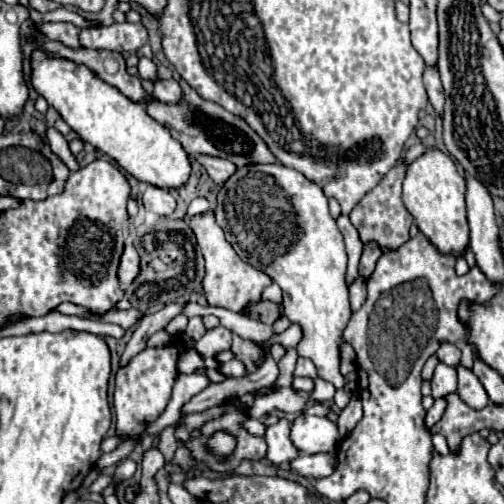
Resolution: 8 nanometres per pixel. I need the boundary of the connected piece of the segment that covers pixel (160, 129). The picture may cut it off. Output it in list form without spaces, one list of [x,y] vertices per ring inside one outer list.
[[[36,50],[32,54],[32,86],[38,90],[38,94],[42,94],[48,100],[50,106],[54,106],[60,112],[60,116],[66,120],[66,124],[84,142],[90,142],[94,148],[98,148],[100,152],[114,158],[120,164],[120,168],[124,168],[128,174],[132,174],[138,182],[146,182],[156,188],[162,188],[162,190],[182,188],[188,182],[188,178],[192,174],[192,164],[190,164],[186,150],[180,146],[180,142],[176,138],[172,138],[172,134],[164,126],[160,126],[160,122],[150,118],[140,104],[128,100],[114,86],[108,86],[106,82],[96,78],[86,66],[76,66],[74,62],[68,62],[62,58],[48,58],[42,50]]]

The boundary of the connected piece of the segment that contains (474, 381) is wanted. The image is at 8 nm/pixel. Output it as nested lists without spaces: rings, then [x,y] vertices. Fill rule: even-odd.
[[[458,364],[456,370],[458,370],[458,394],[460,394],[460,398],[476,410],[484,408],[488,404],[488,394],[484,390],[482,382],[476,378],[476,374],[470,368],[464,368],[462,364]]]

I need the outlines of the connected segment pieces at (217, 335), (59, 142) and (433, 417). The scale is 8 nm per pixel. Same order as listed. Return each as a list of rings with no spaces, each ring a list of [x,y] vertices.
[[[218,326],[214,330],[208,330],[200,340],[196,340],[196,350],[200,356],[216,356],[224,350],[230,350],[232,346],[232,334],[224,326]]]
[[[48,128],[46,130],[46,138],[48,138],[48,144],[50,144],[50,148],[52,148],[52,152],[74,172],[76,168],[78,168],[78,162],[74,160],[74,156],[72,156],[72,152],[68,150],[68,142],[66,142],[66,138],[56,130],[56,128]]]
[[[442,398],[434,400],[434,406],[426,412],[426,428],[432,428],[440,420],[440,416],[444,414],[444,408],[446,408],[446,402]]]

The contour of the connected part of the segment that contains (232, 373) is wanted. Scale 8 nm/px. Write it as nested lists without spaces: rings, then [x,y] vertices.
[[[232,359],[229,362],[223,363],[217,368],[217,370],[227,377],[242,377],[248,375],[244,364],[236,359]]]

